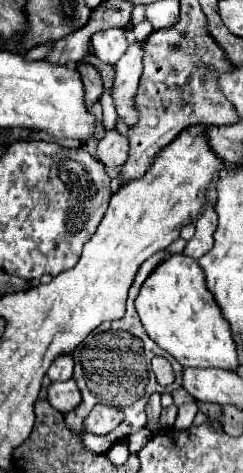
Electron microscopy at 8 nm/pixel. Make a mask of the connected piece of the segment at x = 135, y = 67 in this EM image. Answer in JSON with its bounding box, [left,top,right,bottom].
[114,41,142,125]

